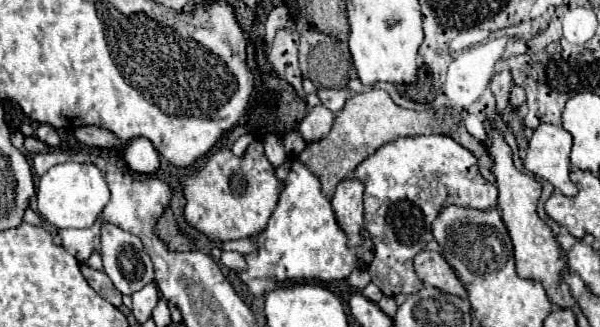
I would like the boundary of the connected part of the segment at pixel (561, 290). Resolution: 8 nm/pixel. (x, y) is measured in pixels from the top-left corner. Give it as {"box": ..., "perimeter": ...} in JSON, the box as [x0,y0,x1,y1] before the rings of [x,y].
{"box":[485,126,575,308],"perimeter":[[[495,126],[489,128],[487,132],[489,144],[485,146],[489,156],[493,158],[493,174],[497,178],[497,190],[499,190],[499,208],[501,208],[501,218],[509,230],[513,248],[515,248],[515,264],[517,264],[517,274],[521,278],[533,278],[543,284],[547,290],[547,296],[555,306],[561,308],[575,308],[575,300],[567,288],[567,284],[561,282],[567,258],[561,246],[555,240],[555,234],[551,228],[539,218],[537,214],[537,200],[541,196],[541,182],[531,176],[531,174],[521,174],[515,164],[513,164],[513,154],[509,144],[503,138],[503,132]]]}

